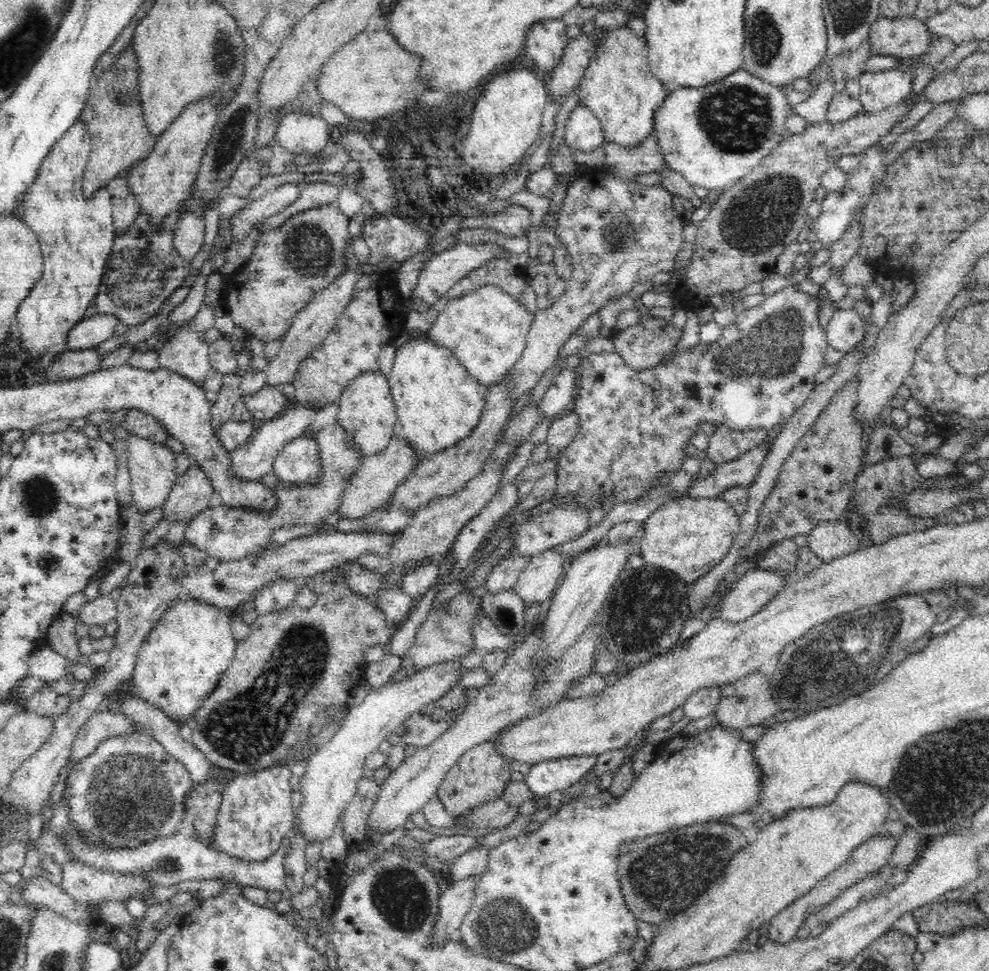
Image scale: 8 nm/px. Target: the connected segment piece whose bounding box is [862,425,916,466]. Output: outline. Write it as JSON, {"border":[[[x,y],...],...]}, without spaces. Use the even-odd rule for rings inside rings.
{"border":[[[882,425],[876,427],[869,435],[868,450],[864,452],[862,459],[863,464],[867,466],[912,454],[916,454],[914,446],[910,446],[898,435],[895,426]]]}

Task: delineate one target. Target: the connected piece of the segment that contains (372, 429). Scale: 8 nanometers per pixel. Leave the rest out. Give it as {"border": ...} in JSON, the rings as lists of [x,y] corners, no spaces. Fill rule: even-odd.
{"border":[[[377,371],[360,373],[350,380],[341,392],[338,404],[337,421],[344,427],[348,437],[364,456],[383,451],[394,435],[397,410],[389,387],[389,379]]]}

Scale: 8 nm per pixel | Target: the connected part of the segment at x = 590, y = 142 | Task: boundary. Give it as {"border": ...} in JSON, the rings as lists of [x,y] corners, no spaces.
{"border":[[[581,103],[569,115],[564,138],[565,143],[573,150],[578,149],[586,153],[603,146],[605,142],[600,120]]]}

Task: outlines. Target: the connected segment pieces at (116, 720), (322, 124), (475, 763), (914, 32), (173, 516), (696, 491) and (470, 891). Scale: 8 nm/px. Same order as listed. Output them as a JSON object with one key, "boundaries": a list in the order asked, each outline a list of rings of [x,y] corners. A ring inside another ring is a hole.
{"boundaries":[[[[110,709],[96,711],[76,736],[70,759],[76,762],[82,760],[90,756],[104,740],[136,731],[136,723],[130,721],[122,712],[111,712]]],[[[290,112],[278,123],[275,139],[286,152],[302,157],[322,152],[326,144],[332,143],[331,132],[332,126],[321,116]]],[[[494,738],[481,742],[469,748],[448,770],[442,784],[439,786],[437,796],[450,817],[456,818],[469,813],[472,808],[478,808],[484,802],[500,800],[504,796],[504,789],[510,782],[512,774],[508,761],[498,753]]],[[[880,16],[869,30],[872,55],[896,57],[898,60],[928,54],[934,37],[923,21],[915,16]]],[[[197,464],[191,465],[182,476],[175,478],[163,504],[162,518],[168,519],[170,526],[180,522],[187,528],[192,517],[200,514],[210,504],[214,491],[207,474]]],[[[765,442],[749,450],[737,459],[719,464],[707,477],[698,477],[687,490],[690,498],[714,498],[736,485],[749,487],[753,482],[771,448]]],[[[479,875],[468,876],[468,878],[463,878],[462,880],[454,881],[452,884],[445,886],[440,894],[439,907],[440,916],[434,924],[434,943],[441,945],[445,943],[448,939],[454,939],[457,931],[459,930],[470,906],[472,906],[472,900],[476,896],[476,882],[478,882]]]]}

